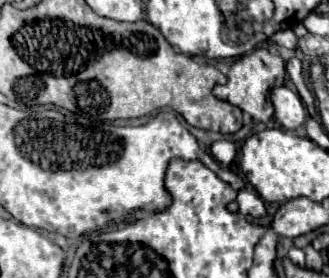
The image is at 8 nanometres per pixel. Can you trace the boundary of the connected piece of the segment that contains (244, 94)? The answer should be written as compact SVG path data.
M256 49L252 51L250 55L244 55L240 57L232 67L230 67L230 73L228 73L228 83L226 85L218 85L214 87L214 95L218 99L224 99L236 107L240 107L244 113L248 113L254 121L260 121L260 123L266 123L274 117L274 107L272 107L272 101L270 101L270 89L274 87L274 73L270 71L268 63L276 63L276 59L280 59L280 63L284 65L282 57L276 57L272 55L268 49Z

